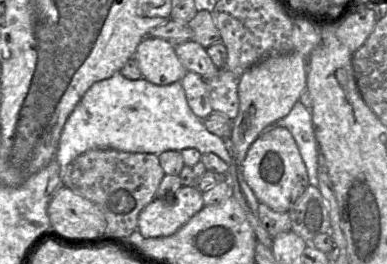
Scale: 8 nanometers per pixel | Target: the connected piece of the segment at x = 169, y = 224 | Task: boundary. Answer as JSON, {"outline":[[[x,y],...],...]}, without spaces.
{"outline":[[[196,185],[182,186],[172,198],[154,198],[140,212],[137,229],[142,238],[173,235],[204,207]]]}

